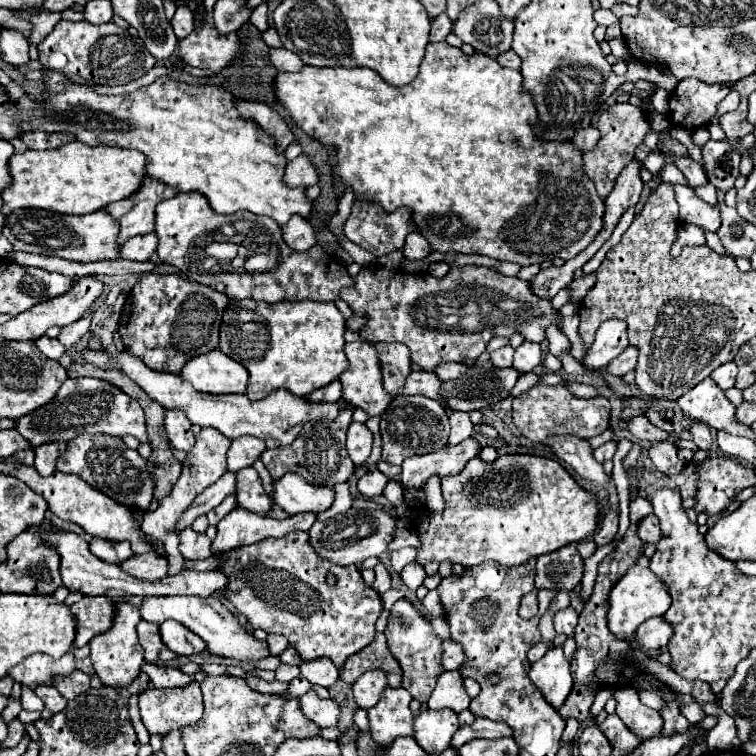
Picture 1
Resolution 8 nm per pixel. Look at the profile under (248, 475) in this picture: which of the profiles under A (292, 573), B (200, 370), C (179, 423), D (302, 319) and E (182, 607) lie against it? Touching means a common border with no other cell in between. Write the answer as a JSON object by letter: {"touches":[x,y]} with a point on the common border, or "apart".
{"A":"apart","B":"apart","C":"apart","D":"apart","E":"apart"}

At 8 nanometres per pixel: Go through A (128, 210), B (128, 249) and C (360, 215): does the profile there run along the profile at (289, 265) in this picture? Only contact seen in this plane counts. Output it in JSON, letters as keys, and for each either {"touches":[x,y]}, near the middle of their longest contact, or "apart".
{"A":{"touches":[156,207]},"B":{"touches":[157,240]},"C":"apart"}

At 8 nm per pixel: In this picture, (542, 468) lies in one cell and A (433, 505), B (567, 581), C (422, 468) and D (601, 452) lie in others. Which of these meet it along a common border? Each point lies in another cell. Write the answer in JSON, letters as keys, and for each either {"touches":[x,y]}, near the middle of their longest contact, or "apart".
{"A":{"touches":[443,499]},"B":{"touches":[556,549]},"C":{"touches":[461,470]},"D":"apart"}

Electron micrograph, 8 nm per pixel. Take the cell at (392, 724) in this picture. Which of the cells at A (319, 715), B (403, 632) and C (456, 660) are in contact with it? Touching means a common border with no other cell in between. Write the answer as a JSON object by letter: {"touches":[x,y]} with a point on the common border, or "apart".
{"A":"apart","B":{"touches":[407,691]},"C":"apart"}

